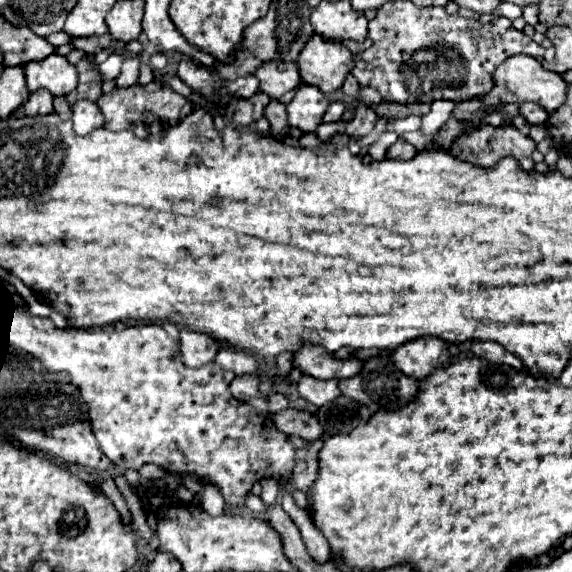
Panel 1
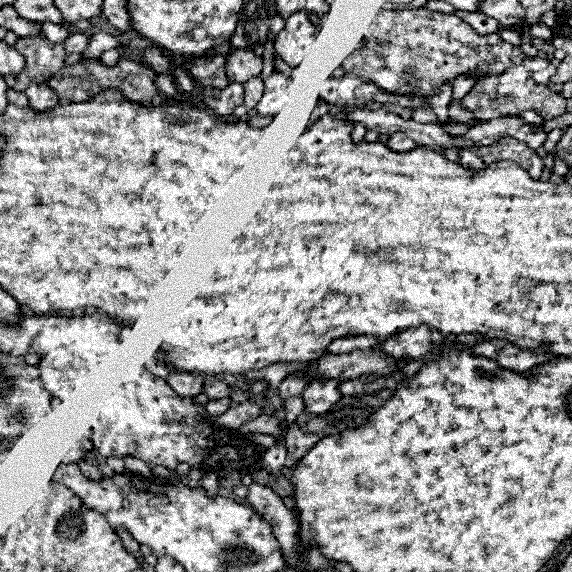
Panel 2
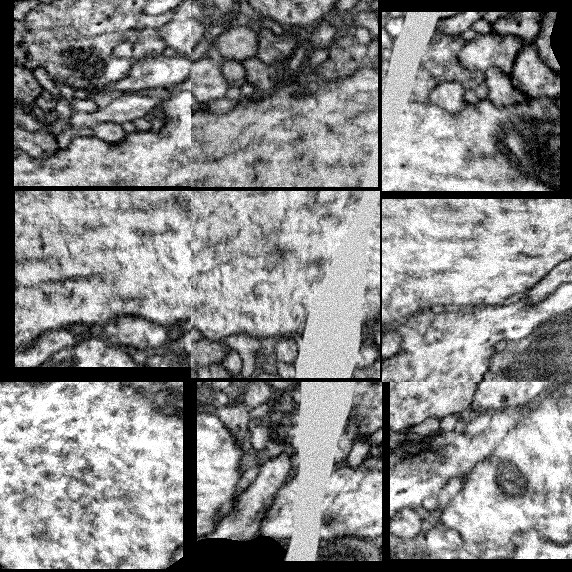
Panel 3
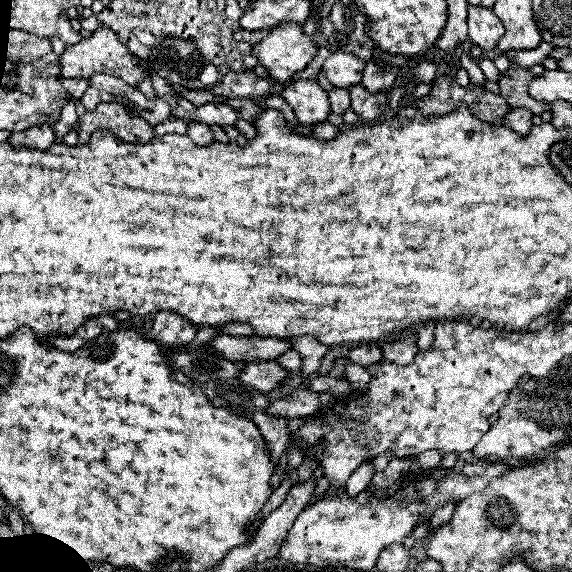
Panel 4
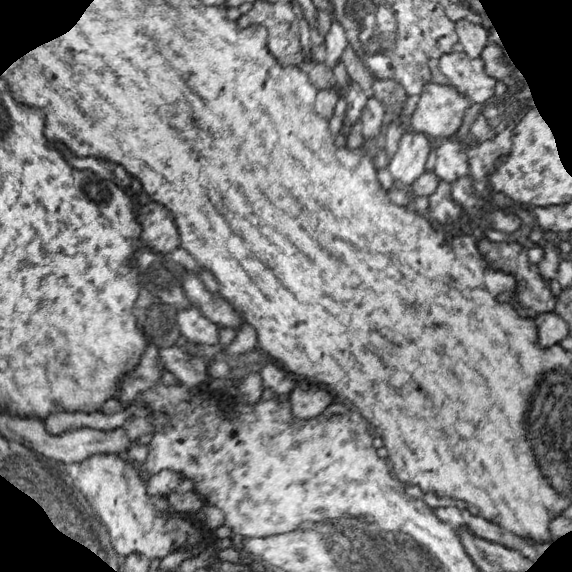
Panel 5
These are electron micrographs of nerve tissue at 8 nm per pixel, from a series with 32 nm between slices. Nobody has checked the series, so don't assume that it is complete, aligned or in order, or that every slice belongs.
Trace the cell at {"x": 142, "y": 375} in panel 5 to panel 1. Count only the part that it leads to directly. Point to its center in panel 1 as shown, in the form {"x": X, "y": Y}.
{"x": 304, "y": 478}

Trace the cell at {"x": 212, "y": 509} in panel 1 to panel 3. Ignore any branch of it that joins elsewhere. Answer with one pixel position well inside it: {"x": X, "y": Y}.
{"x": 359, "y": 454}

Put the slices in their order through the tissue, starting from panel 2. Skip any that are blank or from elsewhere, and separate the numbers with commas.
2, 3, 4, 5, 1

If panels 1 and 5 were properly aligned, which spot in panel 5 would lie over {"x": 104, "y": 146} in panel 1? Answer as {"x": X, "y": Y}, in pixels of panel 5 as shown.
{"x": 516, "y": 334}

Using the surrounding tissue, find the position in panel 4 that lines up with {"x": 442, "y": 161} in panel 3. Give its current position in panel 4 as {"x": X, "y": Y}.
{"x": 511, "y": 171}

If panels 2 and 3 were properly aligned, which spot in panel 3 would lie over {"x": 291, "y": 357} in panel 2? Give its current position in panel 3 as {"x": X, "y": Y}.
{"x": 230, "y": 331}

